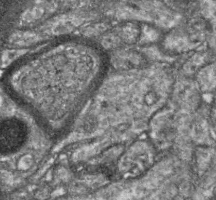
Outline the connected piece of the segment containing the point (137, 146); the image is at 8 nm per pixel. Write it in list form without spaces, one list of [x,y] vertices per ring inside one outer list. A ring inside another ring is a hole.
[[[146,137],[138,138],[126,146],[124,153],[115,162],[120,178],[136,178],[143,175],[157,160],[159,154]]]

